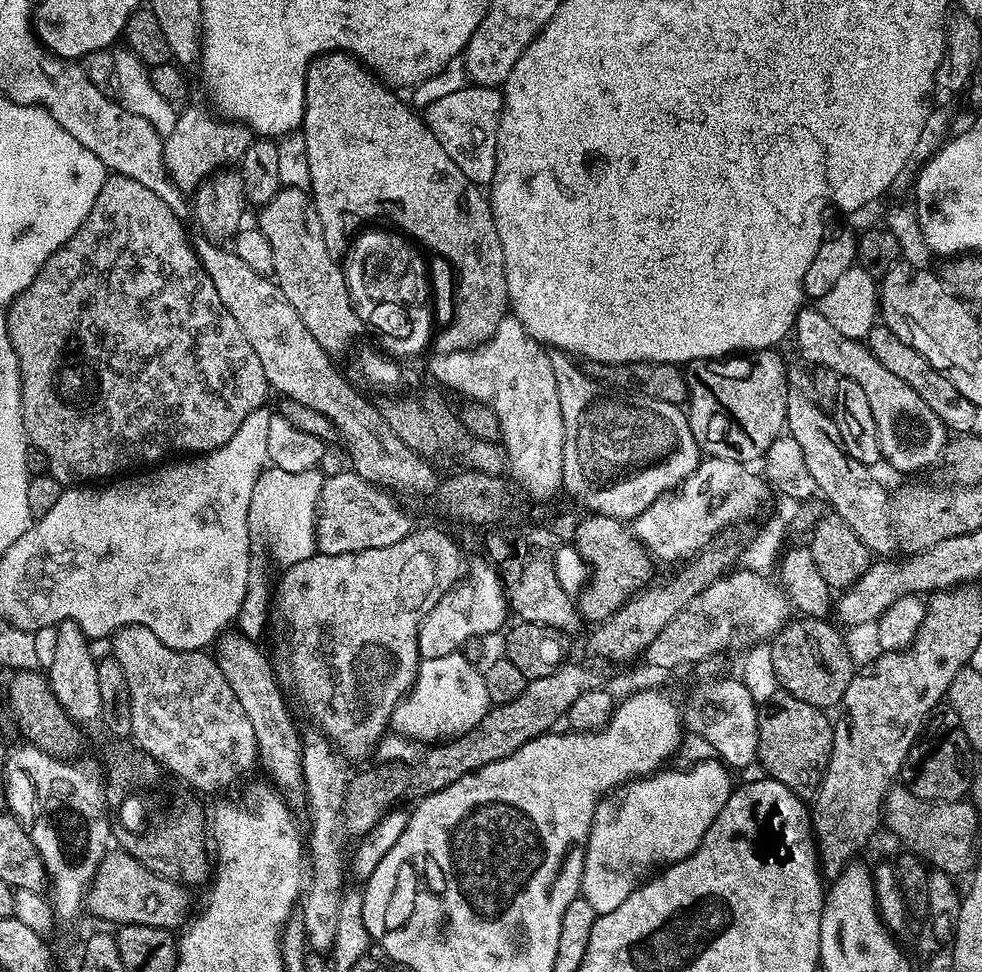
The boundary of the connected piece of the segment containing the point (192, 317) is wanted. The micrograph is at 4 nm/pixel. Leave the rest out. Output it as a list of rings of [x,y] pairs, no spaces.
[[[115,174],[109,175],[94,202],[94,206],[90,210],[90,214],[86,218],[86,222],[76,232],[78,233],[78,238],[74,238],[74,242],[70,242],[70,246],[66,246],[66,250],[62,250],[62,254],[58,254],[58,258],[54,258],[56,268],[52,268],[54,264],[50,263],[49,260],[46,261],[40,273],[34,278],[34,282],[30,282],[28,289],[20,296],[17,296],[12,301],[12,307],[8,309],[8,333],[20,367],[22,418],[24,419],[24,429],[28,435],[28,443],[35,451],[37,448],[48,459],[47,471],[62,486],[84,486],[89,482],[104,482],[109,478],[131,473],[133,470],[144,470],[149,466],[156,466],[161,462],[167,461],[171,457],[168,456],[171,452],[180,452],[176,454],[207,454],[213,452],[222,446],[226,446],[230,442],[230,438],[234,438],[234,434],[238,434],[242,422],[246,422],[246,418],[250,418],[250,414],[254,414],[254,410],[265,407],[267,400],[264,399],[270,395],[270,389],[266,374],[262,370],[262,362],[258,362],[258,354],[254,354],[254,349],[250,347],[250,342],[246,342],[246,334],[242,334],[242,329],[238,326],[238,322],[234,322],[234,314],[230,314],[230,310],[226,310],[226,306],[222,306],[222,298],[218,298],[218,290],[214,290],[214,282],[210,282],[206,270],[201,266],[200,259],[196,256],[195,247],[190,243],[190,240],[188,244],[188,236],[184,233],[184,228],[180,224],[183,224],[181,217],[173,214],[170,206],[166,206],[166,202],[162,202],[162,198],[158,198],[158,194],[154,194],[154,190],[146,190],[146,186],[142,186],[142,182],[134,182],[134,178],[126,178]]]

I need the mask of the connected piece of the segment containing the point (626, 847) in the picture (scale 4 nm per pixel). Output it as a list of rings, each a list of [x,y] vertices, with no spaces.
[[[713,758],[691,767],[672,766],[639,780],[630,780],[601,799],[590,826],[580,883],[580,896],[594,906],[597,916],[618,910],[618,906],[622,906],[622,902],[626,902],[626,898],[630,898],[645,880],[657,875],[662,866],[677,864],[698,850],[706,830],[710,830],[722,806],[726,806],[732,797],[734,783],[731,775],[733,773],[719,759]]]

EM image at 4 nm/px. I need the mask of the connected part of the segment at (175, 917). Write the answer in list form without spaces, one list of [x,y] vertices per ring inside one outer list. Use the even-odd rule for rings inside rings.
[[[109,850],[88,886],[86,908],[98,919],[109,920],[112,926],[137,924],[176,930],[189,919],[190,909],[193,907],[192,896],[188,892],[191,891],[185,885],[168,880],[147,868],[142,861],[135,860],[131,851]]]

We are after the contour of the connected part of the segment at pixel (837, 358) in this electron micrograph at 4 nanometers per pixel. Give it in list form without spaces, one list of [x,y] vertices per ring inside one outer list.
[[[805,306],[796,315],[795,336],[796,348],[800,351],[799,359],[801,361],[812,366],[834,370],[841,378],[853,380],[858,382],[858,386],[862,386],[862,390],[870,402],[870,411],[874,413],[874,426],[878,426],[878,444],[885,465],[888,463],[890,467],[897,468],[900,472],[920,472],[923,468],[930,467],[939,456],[941,459],[945,455],[950,432],[945,428],[942,418],[938,418],[938,414],[934,414],[934,410],[930,410],[930,406],[926,406],[926,402],[922,402],[922,398],[918,398],[918,394],[914,394],[914,390],[910,390],[910,386],[906,386],[906,382],[902,382],[902,378],[894,378],[894,374],[890,374],[890,370],[886,370],[886,366],[882,366],[882,362],[878,362],[878,358],[874,358],[867,343],[851,340],[838,334],[838,330],[834,330],[834,326],[830,326],[830,322],[826,322],[826,318],[822,318],[819,307],[816,306]]]

